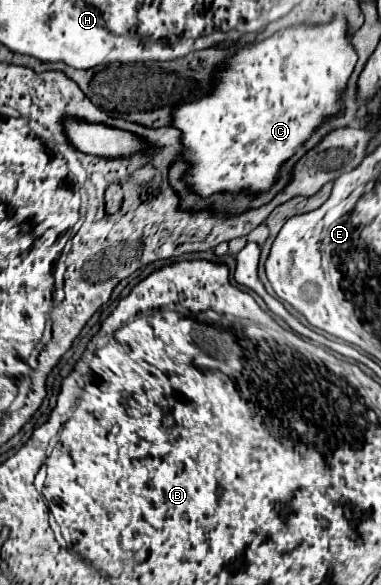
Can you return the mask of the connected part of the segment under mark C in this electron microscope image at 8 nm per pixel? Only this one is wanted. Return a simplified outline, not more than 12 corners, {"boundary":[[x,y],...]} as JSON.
{"boundary":[[346,28],[244,48],[174,110],[186,182],[262,192],[358,60]]}

